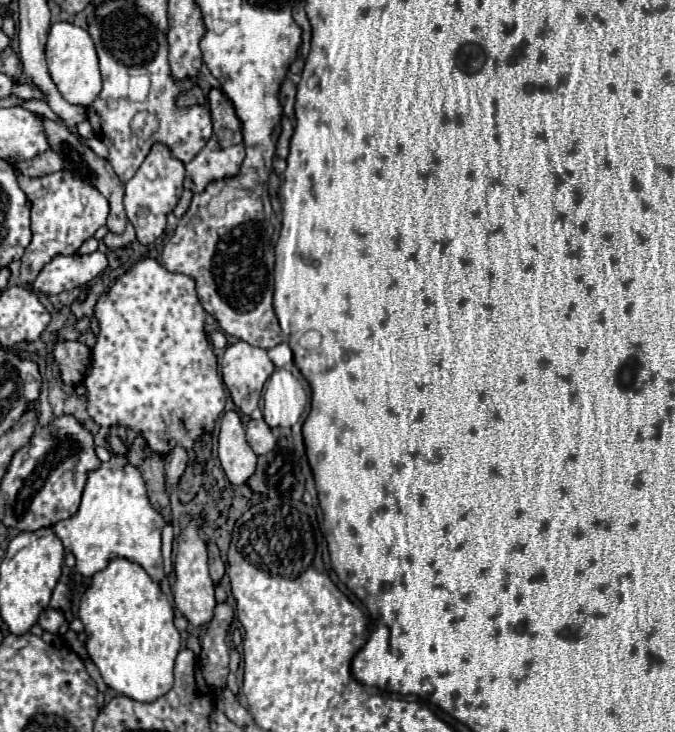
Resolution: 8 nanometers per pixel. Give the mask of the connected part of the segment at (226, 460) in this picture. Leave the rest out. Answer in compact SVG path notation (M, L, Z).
M228 411L222 417L218 435L218 457L232 485L244 485L256 471L258 457L246 443L242 421L234 411Z

